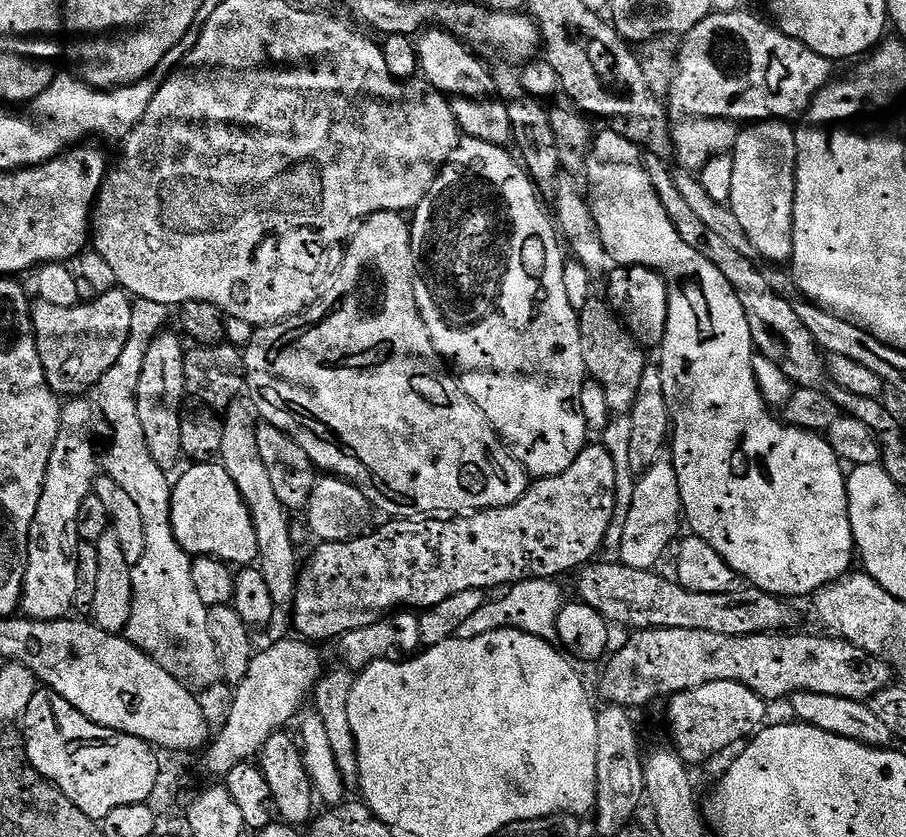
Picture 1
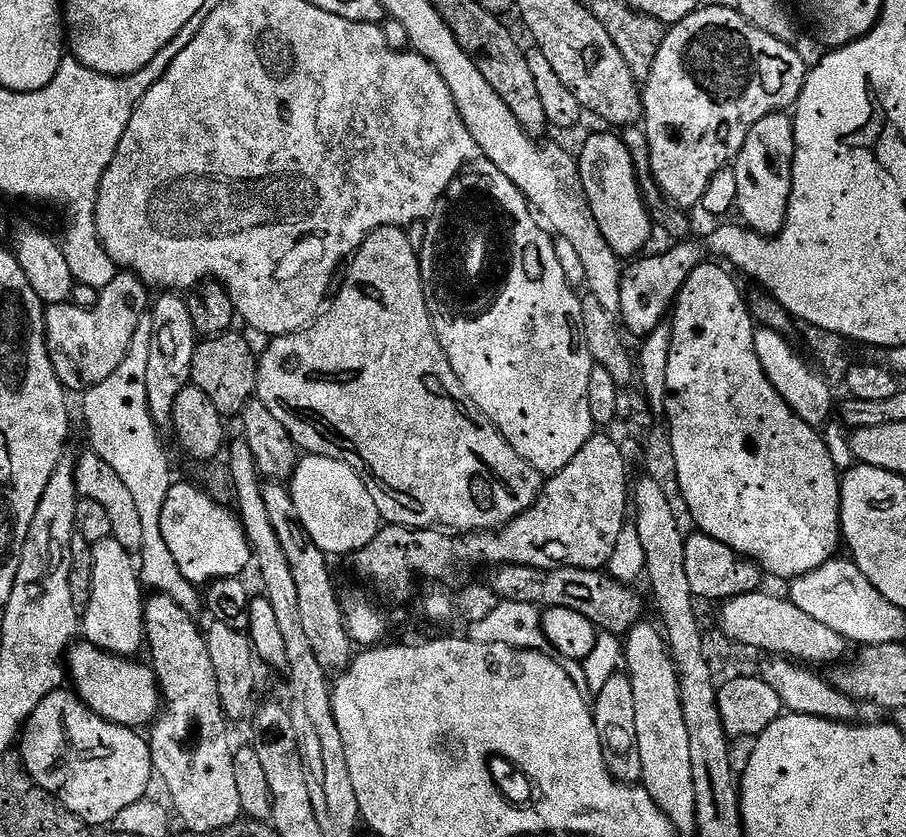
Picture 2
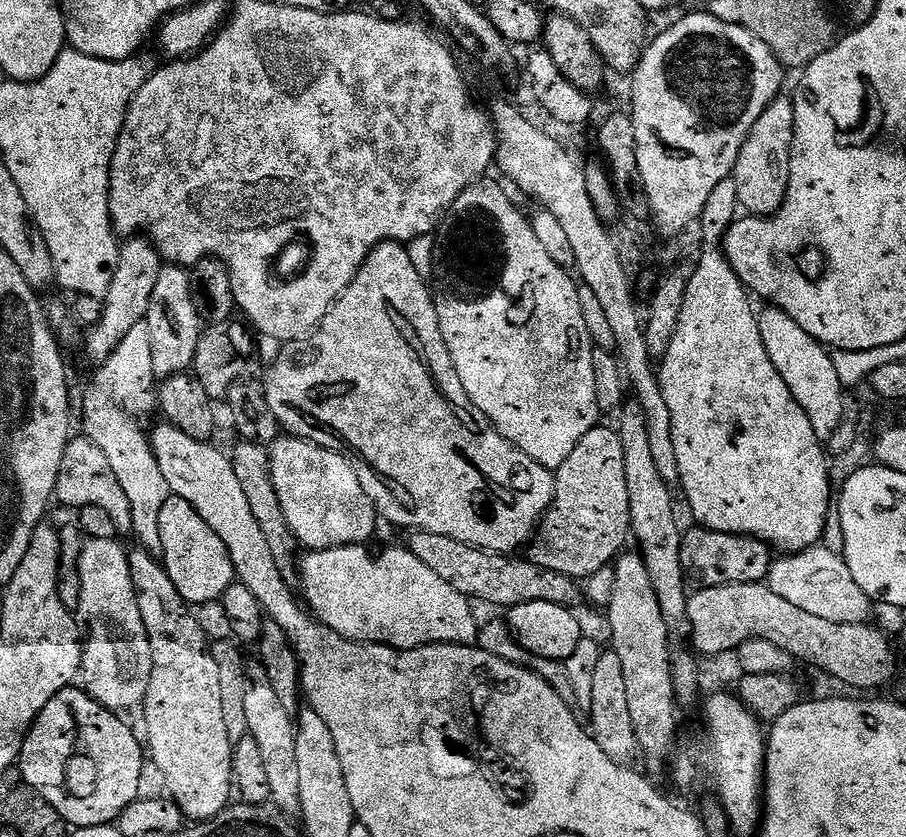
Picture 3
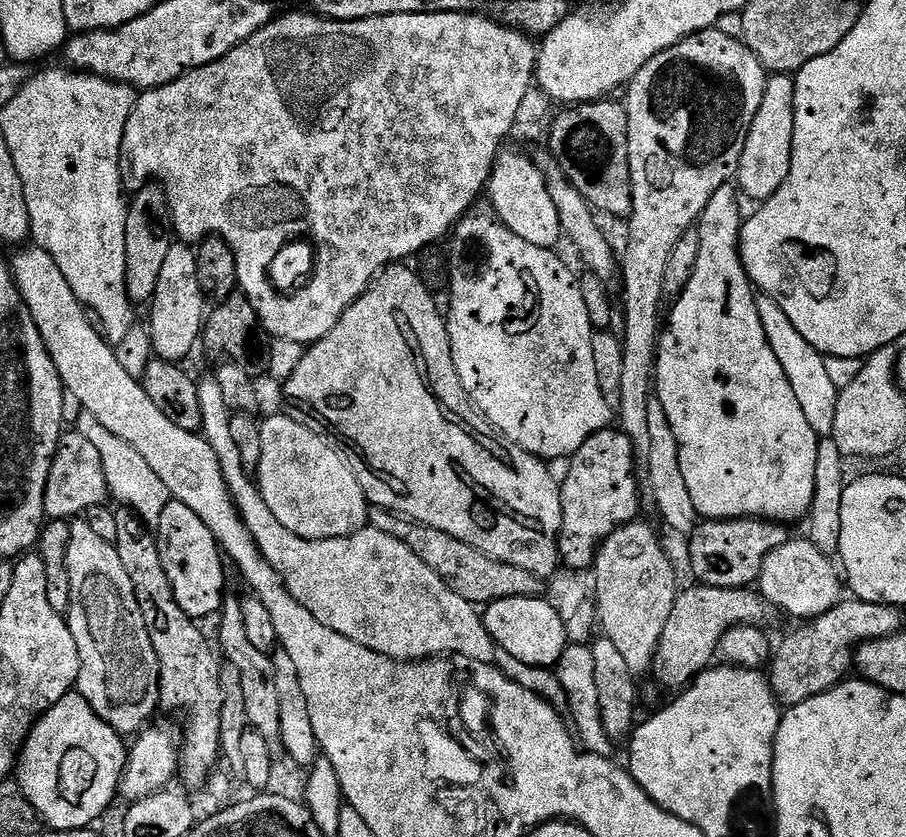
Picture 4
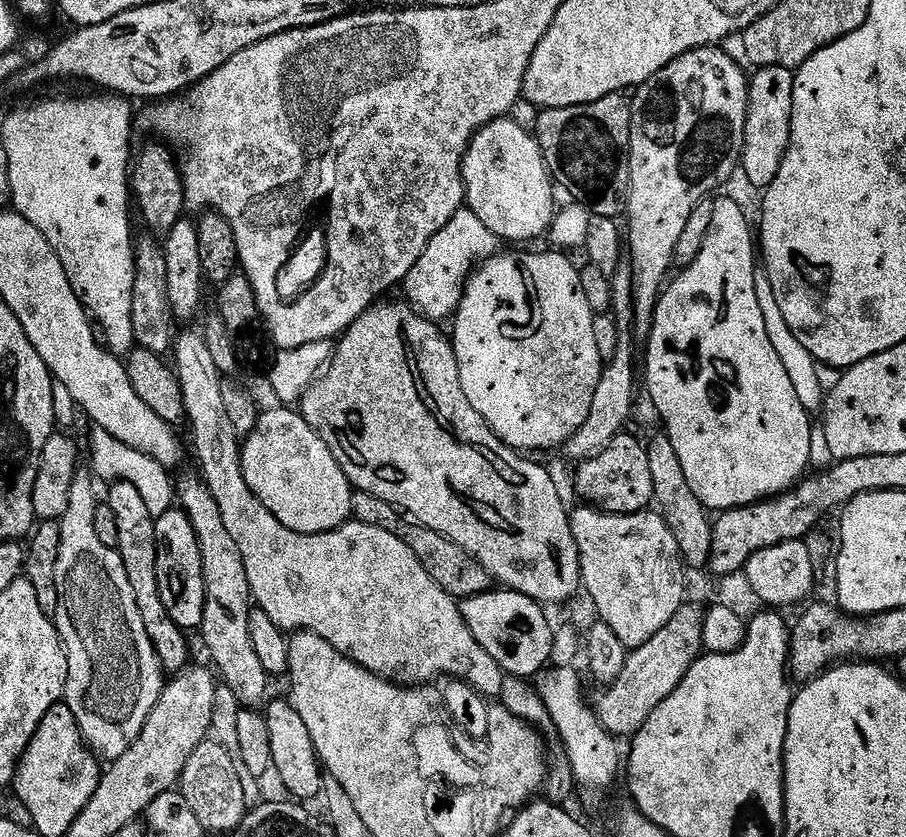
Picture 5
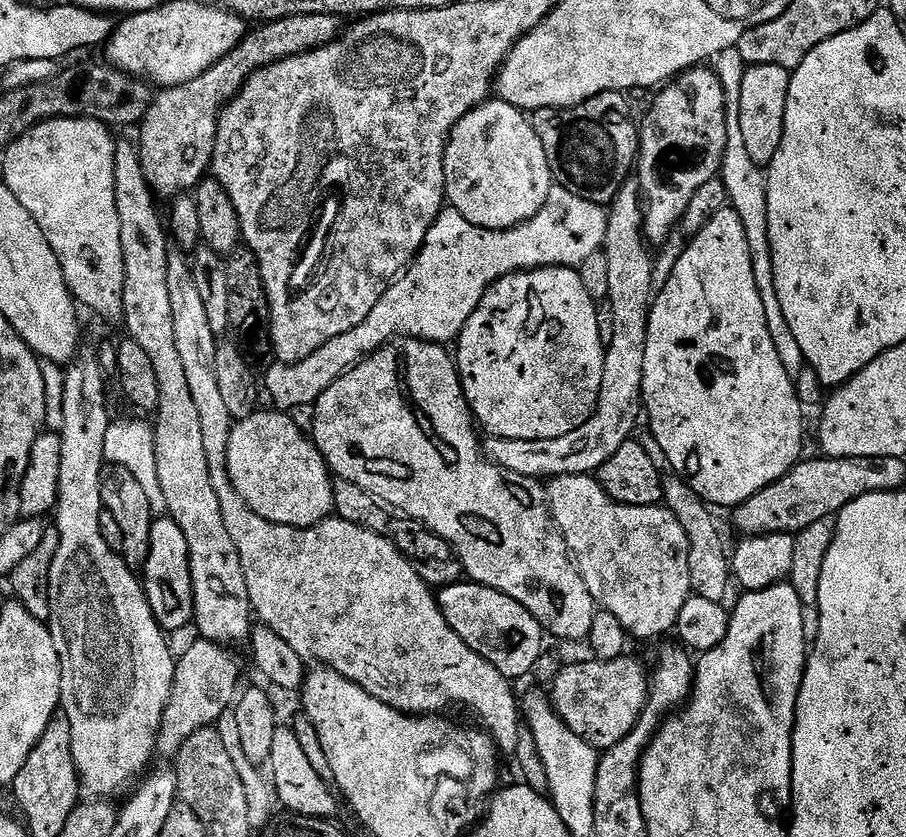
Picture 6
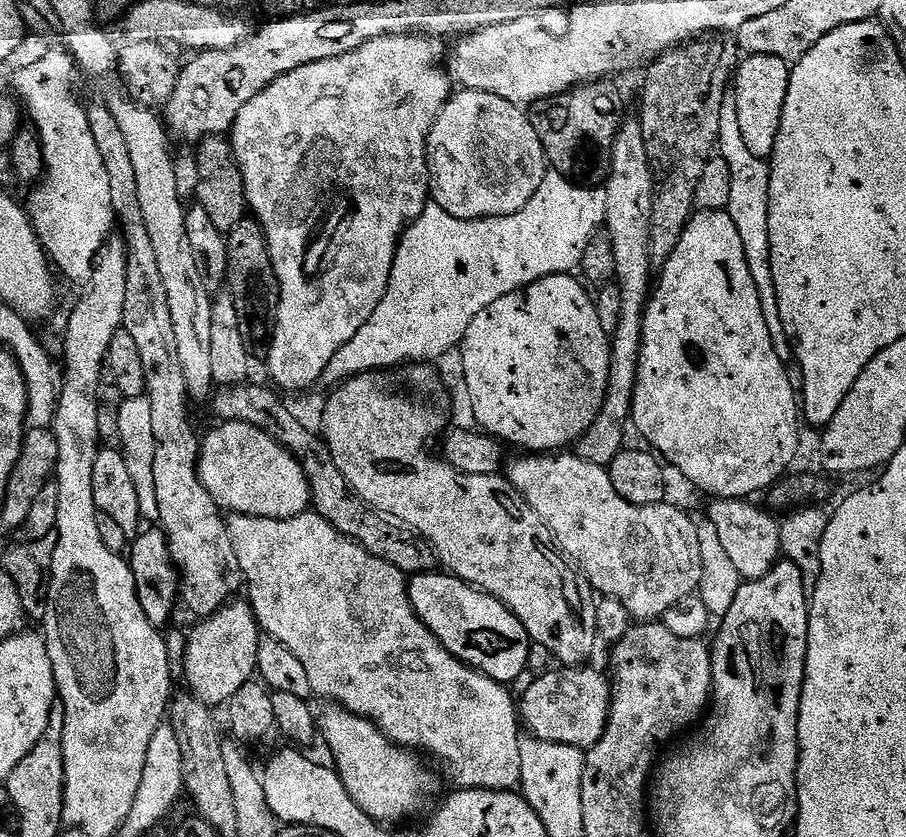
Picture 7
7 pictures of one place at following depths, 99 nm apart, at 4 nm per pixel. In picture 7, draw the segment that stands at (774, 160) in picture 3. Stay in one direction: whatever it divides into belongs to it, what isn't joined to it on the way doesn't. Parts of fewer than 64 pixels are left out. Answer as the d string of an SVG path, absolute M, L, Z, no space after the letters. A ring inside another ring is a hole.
M744 56L736 69L734 77L734 95L738 110L738 127L742 130L742 139L746 142L750 154L759 160L768 160L782 126L782 110L786 106L789 61L773 56Z

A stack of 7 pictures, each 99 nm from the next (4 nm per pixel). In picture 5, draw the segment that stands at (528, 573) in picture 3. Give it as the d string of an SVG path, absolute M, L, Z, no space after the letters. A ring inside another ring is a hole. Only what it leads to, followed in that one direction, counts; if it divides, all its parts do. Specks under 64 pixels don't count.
M353 491L352 515L359 523L366 526L378 526L378 530L390 530L390 534L402 538L402 542L406 542L406 546L410 546L410 550L414 550L418 562L422 562L422 566L426 566L426 574L430 574L430 578L434 578L434 582L438 582L438 586L442 586L442 590L446 590L452 596L457 598L477 596L493 587L494 581L491 574L470 554L466 554L466 550L462 550L462 546L450 542L450 538L446 538L422 524L415 522L404 524L405 517L393 504L382 502L382 498L374 498L374 494Z

